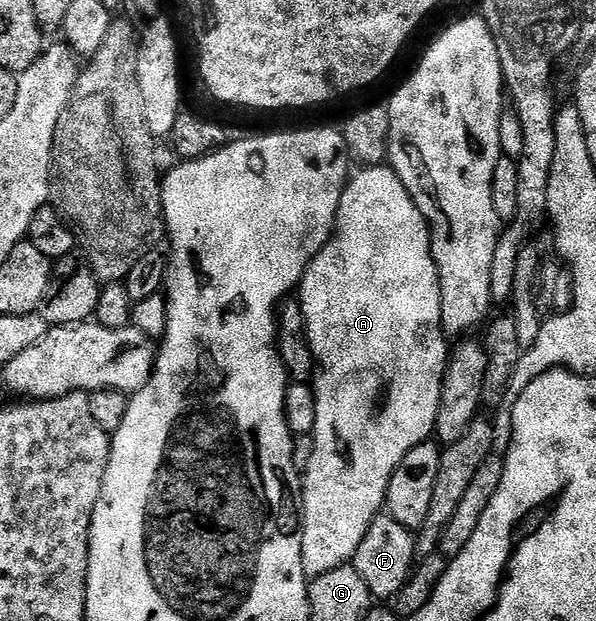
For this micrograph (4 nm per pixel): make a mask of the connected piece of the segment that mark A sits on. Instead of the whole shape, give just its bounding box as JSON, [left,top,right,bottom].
[298,165,450,579]

